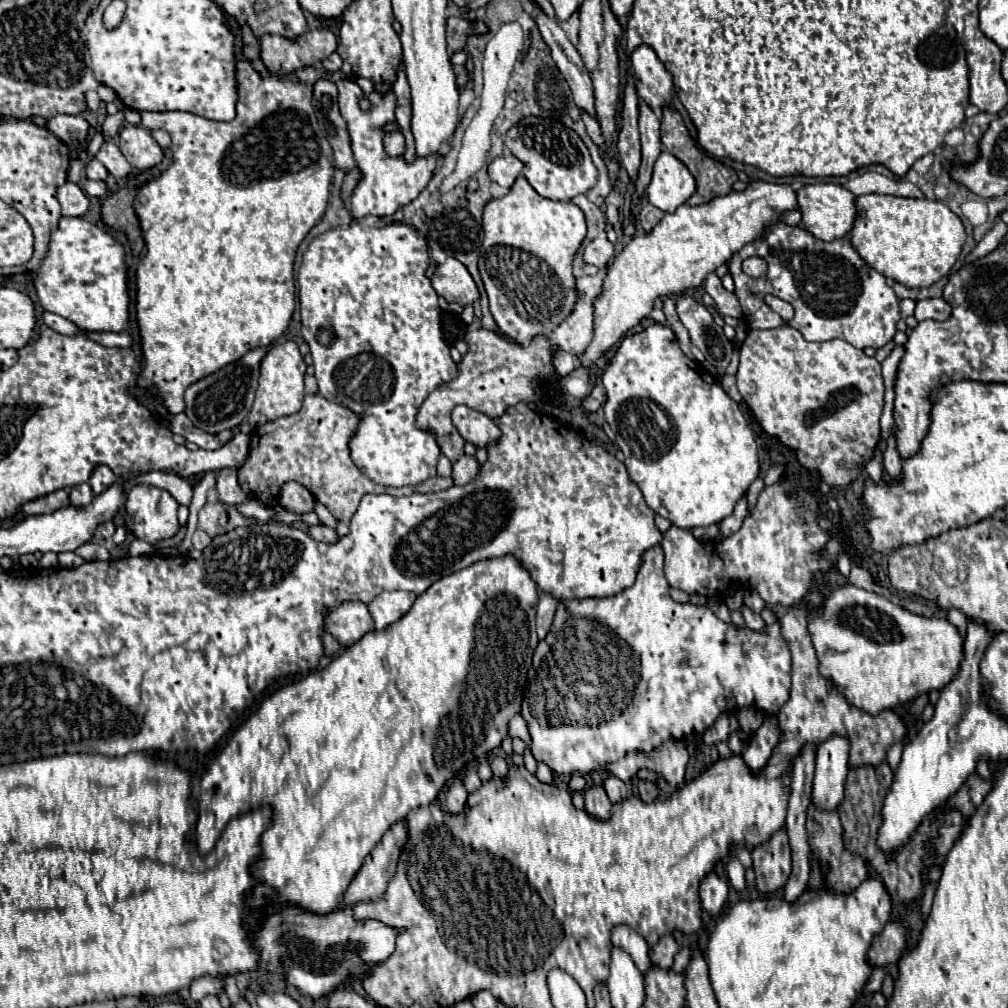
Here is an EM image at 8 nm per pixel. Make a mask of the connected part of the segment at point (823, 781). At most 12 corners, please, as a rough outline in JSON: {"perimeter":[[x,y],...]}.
{"perimeter":[[847,736],[817,746],[813,802],[833,810],[849,772]]}

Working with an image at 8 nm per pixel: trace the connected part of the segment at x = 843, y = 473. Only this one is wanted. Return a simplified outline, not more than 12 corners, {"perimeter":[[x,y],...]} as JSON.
{"perimeter":[[749,330],[737,388],[843,492],[871,460],[881,364]]}

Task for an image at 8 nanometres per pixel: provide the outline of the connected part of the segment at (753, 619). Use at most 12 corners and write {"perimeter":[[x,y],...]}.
{"perimeter":[[743,606],[743,618],[751,630],[765,632],[767,624],[759,614]]}

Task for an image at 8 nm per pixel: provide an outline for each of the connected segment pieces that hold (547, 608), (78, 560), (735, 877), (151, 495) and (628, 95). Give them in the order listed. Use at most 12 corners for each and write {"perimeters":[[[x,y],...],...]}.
{"perimeters":[[[539,592],[537,634],[545,638],[559,602]],[[62,552],[58,555],[62,568],[82,565],[85,560],[75,552]],[[737,856],[727,860],[727,876],[735,890],[745,890],[745,868]],[[157,486],[127,496],[125,526],[157,542],[179,530],[179,504]],[[629,74],[623,128],[617,138],[621,164],[631,182],[641,164],[639,97]]]}

